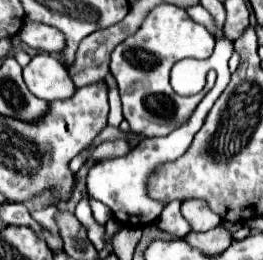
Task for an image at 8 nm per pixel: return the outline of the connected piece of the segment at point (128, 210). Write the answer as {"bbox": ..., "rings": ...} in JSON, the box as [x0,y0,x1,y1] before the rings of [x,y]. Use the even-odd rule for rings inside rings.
{"bbox":[87,66,229,226],"rings":[[[221,66],[215,72],[217,72],[215,86],[205,94],[205,98],[201,100],[201,104],[197,106],[197,110],[193,112],[193,116],[189,118],[187,124],[183,124],[181,128],[173,130],[173,134],[169,134],[169,136],[163,136],[163,138],[145,138],[129,154],[125,154],[121,158],[113,158],[113,160],[103,160],[103,162],[95,164],[89,170],[89,176],[87,176],[87,192],[89,192],[89,196],[95,198],[95,200],[99,200],[99,202],[103,202],[105,206],[109,206],[111,212],[113,212],[113,216],[115,216],[115,220],[121,222],[123,226],[145,226],[145,224],[151,224],[151,222],[155,222],[159,218],[163,206],[157,200],[151,200],[147,196],[147,192],[145,192],[145,180],[147,180],[149,172],[153,172],[153,168],[157,168],[163,162],[177,160],[189,148],[193,136],[203,126],[205,116],[211,110],[213,102],[219,98],[219,94],[229,84],[229,80],[221,80],[223,76],[227,76],[227,74],[223,74]]]}

